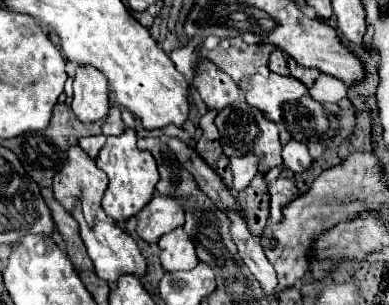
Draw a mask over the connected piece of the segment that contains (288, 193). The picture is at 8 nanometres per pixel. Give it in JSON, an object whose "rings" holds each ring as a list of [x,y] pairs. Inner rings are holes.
{"rings":[[[277,178],[269,186],[269,194],[271,194],[271,220],[281,222],[281,218],[283,218],[281,210],[283,210],[283,206],[287,206],[291,200],[297,198],[297,188],[295,188],[293,180]]]}

